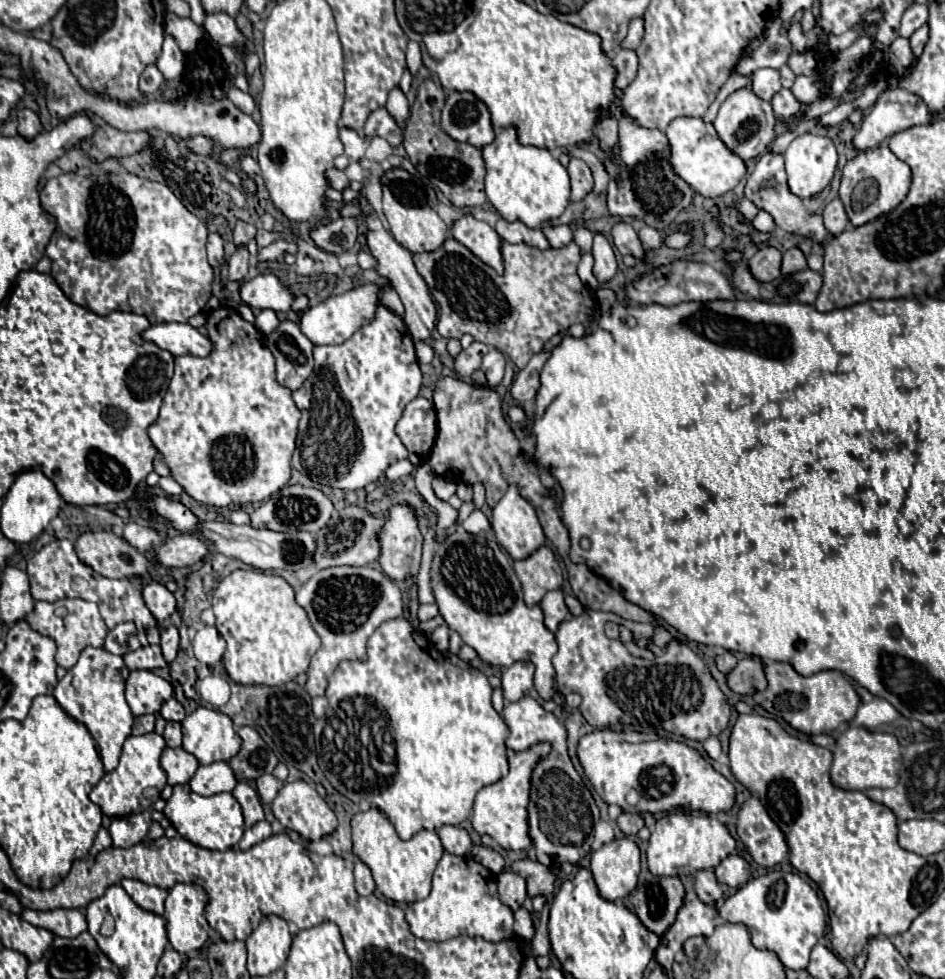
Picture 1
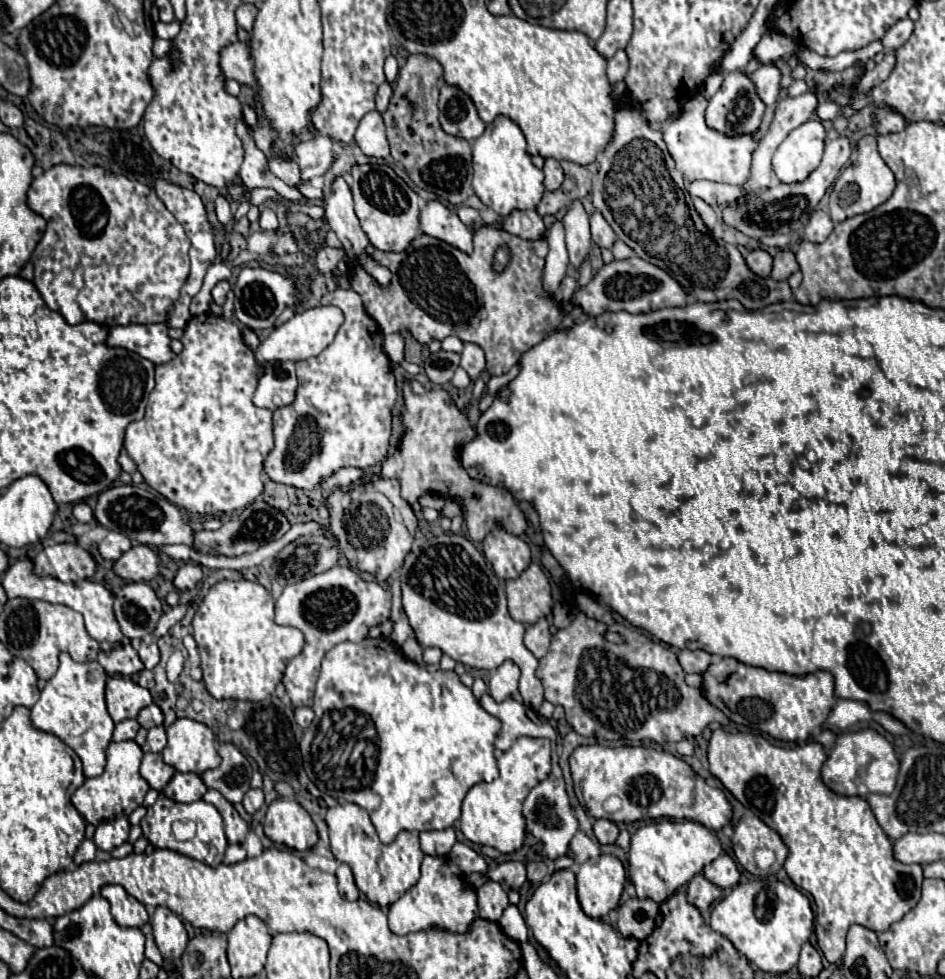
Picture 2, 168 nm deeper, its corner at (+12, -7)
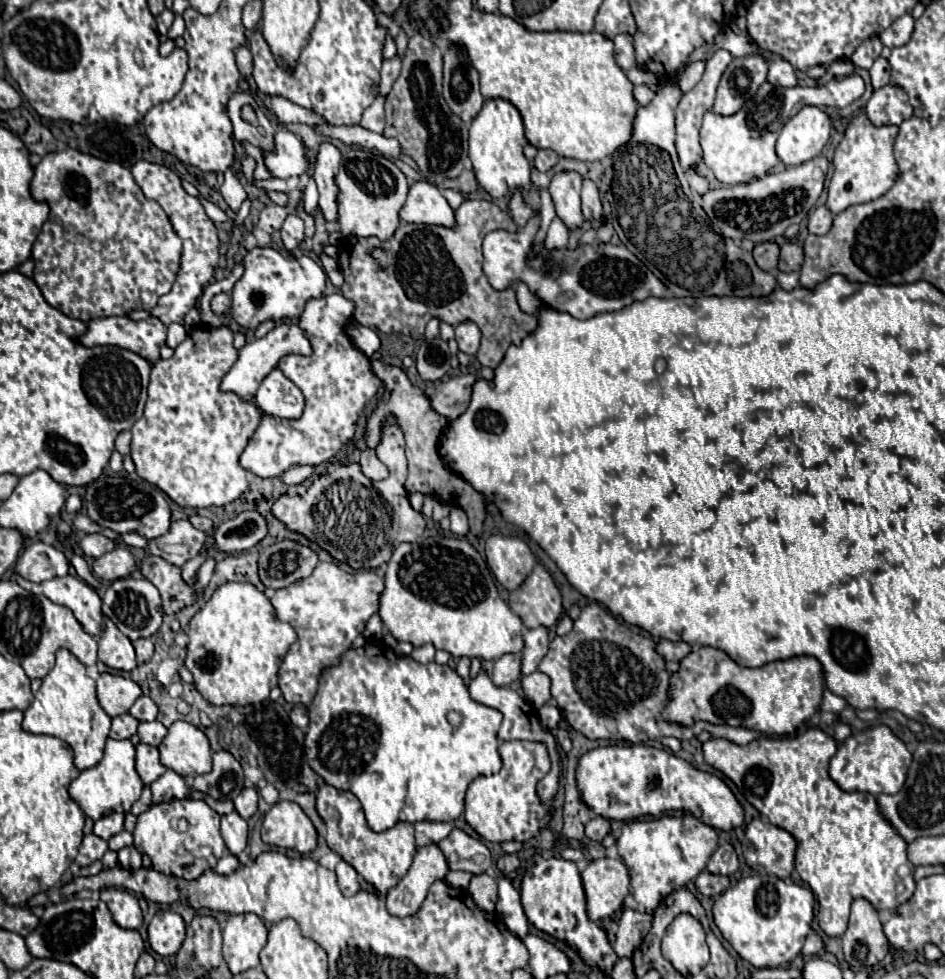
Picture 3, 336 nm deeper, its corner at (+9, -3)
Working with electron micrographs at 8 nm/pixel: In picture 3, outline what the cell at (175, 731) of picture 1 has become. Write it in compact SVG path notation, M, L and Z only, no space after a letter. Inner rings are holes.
M153 720L153 722L139 722L137 734L139 734L141 742L151 744L151 746L159 746L161 740L165 738L165 734L167 734L167 728L161 722L157 722L157 720Z

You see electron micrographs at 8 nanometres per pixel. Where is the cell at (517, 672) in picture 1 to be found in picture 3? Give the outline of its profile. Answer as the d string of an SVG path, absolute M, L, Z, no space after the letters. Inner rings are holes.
M505 654L495 660L493 684L509 686L511 682L519 680L519 674L521 674L521 654Z

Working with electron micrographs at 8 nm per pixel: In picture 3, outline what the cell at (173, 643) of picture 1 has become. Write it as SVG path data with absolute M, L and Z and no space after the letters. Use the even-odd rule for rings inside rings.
M149 638L135 640L133 646L135 646L135 654L137 654L137 662L139 662L139 664L151 660L151 656L153 656L153 642L151 642Z

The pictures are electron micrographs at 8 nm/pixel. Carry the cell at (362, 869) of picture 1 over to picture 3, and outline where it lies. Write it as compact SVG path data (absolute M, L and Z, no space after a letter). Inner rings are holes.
M339 860L339 864L335 866L335 872L337 872L337 884L339 884L341 892L345 896L353 896L359 890L357 870L351 864L347 864L345 860Z

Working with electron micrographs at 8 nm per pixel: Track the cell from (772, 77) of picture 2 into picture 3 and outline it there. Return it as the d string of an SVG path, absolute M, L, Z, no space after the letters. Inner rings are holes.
M775 58L769 66L769 74L767 80L771 84L779 84L779 86L797 86L797 76L795 76L795 66L791 66L787 60L783 58Z

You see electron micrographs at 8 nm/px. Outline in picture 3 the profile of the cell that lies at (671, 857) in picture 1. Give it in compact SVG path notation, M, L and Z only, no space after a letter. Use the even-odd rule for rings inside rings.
M671 813L625 824L617 836L617 850L631 874L631 894L637 900L637 910L653 914L669 892L685 886L705 870L709 856L717 850L717 832L693 814Z

